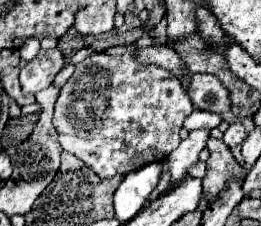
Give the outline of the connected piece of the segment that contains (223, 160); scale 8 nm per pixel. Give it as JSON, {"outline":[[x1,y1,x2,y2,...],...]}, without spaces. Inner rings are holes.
{"outline":[[210,137,206,147,210,151,210,157,206,161,208,173,202,179,202,185,204,185,204,197,208,199,208,203,214,203,218,199,220,191,232,179,240,179,242,177,242,167,236,163,236,159,232,157,232,153,224,145,224,141]]}

